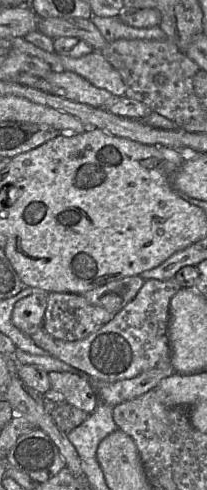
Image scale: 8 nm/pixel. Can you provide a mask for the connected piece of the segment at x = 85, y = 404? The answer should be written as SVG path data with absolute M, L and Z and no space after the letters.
M48 372L51 388L65 396L65 402L91 414L99 405L96 391L84 372Z

